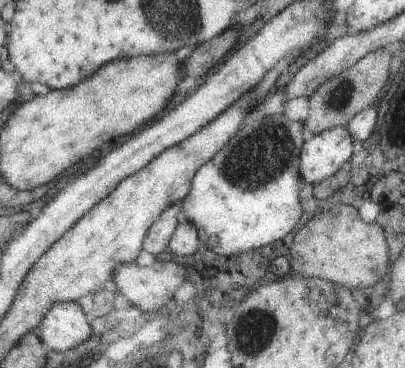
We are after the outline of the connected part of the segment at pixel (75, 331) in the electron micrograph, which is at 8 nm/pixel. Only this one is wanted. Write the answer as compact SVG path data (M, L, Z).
M56 301L33 331L52 351L67 351L90 337L90 327L80 306L73 301Z

